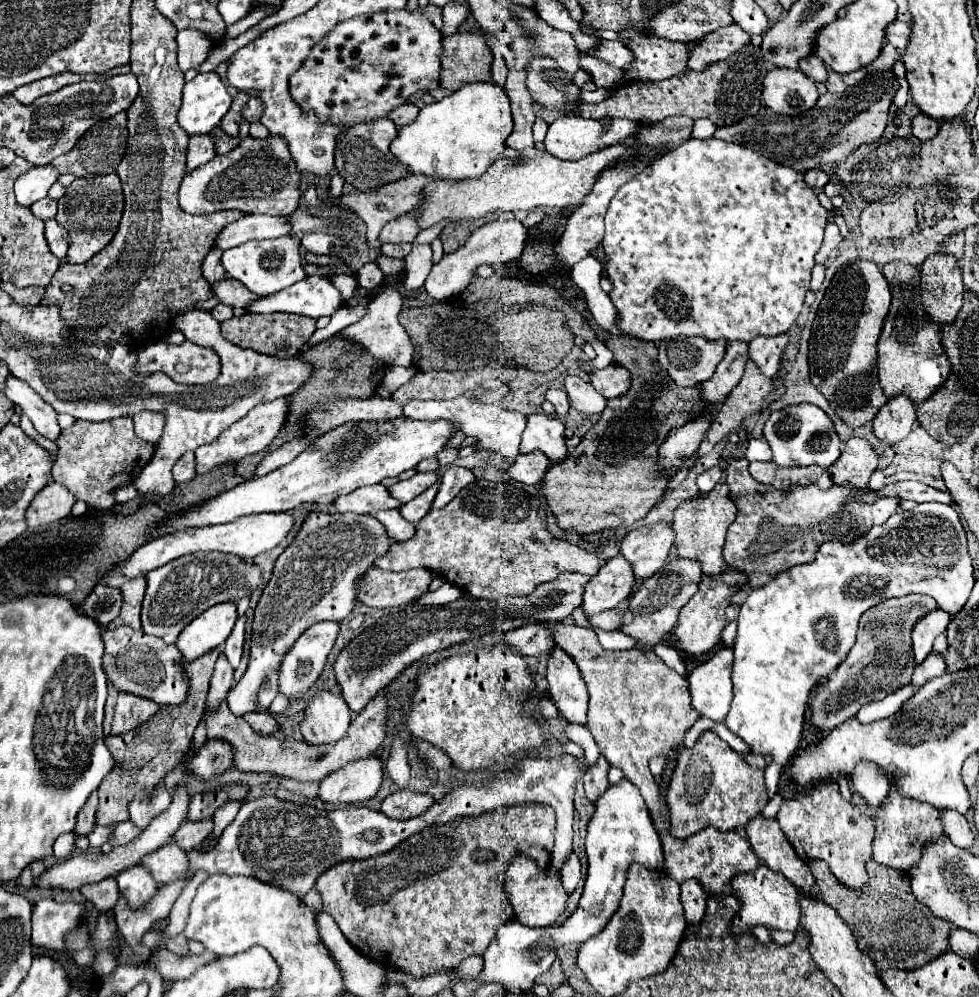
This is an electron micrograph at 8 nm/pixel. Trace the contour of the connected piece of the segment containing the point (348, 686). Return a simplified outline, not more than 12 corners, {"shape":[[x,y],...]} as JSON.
{"shape":[[587,575],[503,603],[459,599],[379,617],[337,655],[351,711],[405,667],[493,631],[563,621]]}

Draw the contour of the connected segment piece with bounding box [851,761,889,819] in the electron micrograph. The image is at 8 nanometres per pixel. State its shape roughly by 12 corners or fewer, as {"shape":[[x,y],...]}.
{"shape":[[857,761],[855,791],[871,805],[873,819],[889,791],[887,771]]}

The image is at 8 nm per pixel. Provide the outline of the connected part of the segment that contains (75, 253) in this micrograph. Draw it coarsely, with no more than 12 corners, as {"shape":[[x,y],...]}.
{"shape":[[117,173],[75,179],[55,219],[69,263],[113,241],[123,217]]}

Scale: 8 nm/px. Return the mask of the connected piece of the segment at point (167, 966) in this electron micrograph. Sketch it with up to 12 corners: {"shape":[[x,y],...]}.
{"shape":[[151,955],[163,979],[183,979],[217,955]]}

